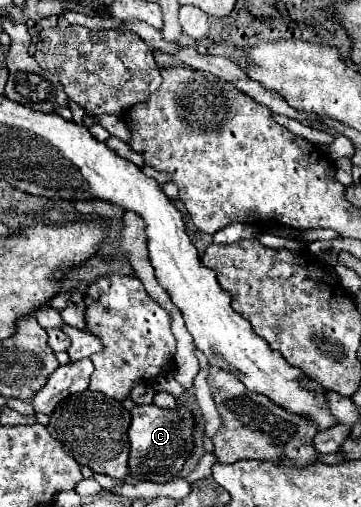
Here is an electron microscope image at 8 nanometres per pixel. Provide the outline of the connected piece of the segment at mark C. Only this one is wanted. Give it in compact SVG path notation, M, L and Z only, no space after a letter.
M177 401L175 409L161 409L155 403L135 405L131 409L131 427L129 427L131 479L167 483L175 475L179 475L185 459L193 451L193 429L195 429L195 417L181 401Z

